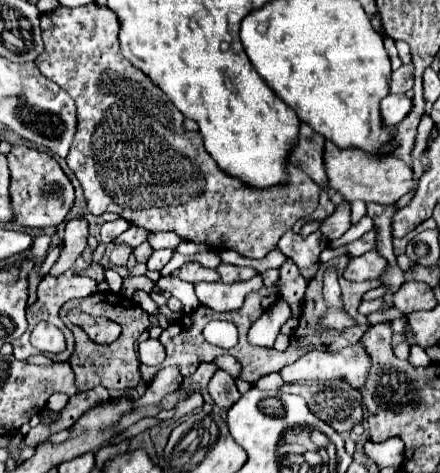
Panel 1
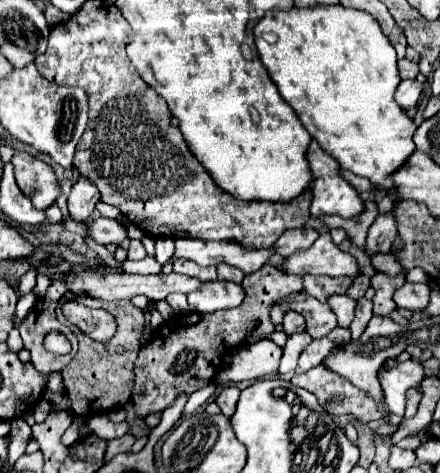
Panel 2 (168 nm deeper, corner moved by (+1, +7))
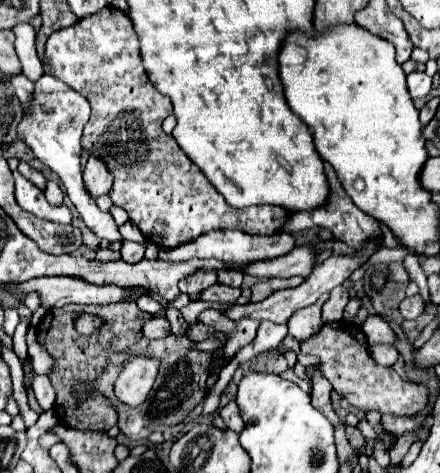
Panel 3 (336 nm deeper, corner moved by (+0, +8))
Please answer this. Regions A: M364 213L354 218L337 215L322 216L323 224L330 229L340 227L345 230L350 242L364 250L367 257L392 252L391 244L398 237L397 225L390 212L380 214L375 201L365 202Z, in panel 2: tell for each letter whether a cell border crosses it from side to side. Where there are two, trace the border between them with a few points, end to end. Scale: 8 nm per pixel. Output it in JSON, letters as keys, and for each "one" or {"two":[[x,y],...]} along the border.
{"A":{"two":[[379,213],[367,229],[364,249]]}}

